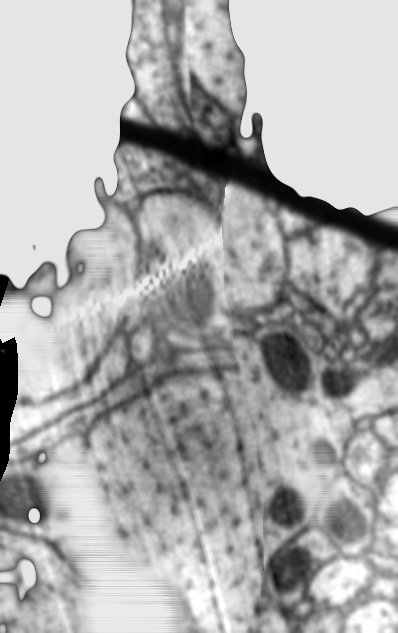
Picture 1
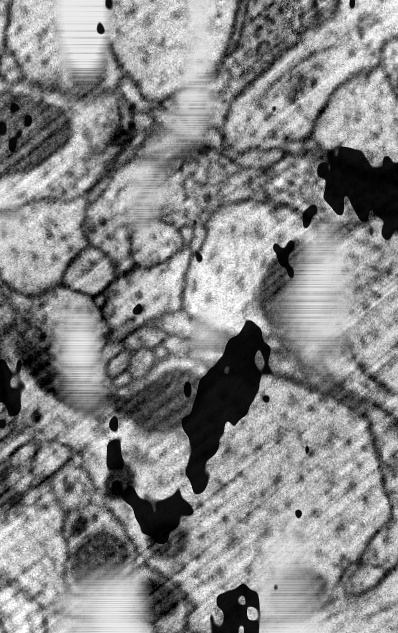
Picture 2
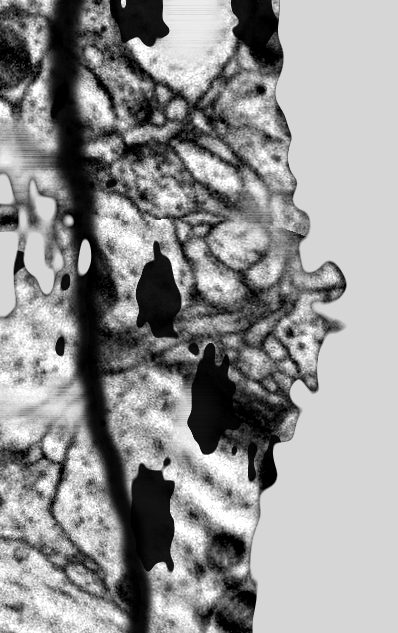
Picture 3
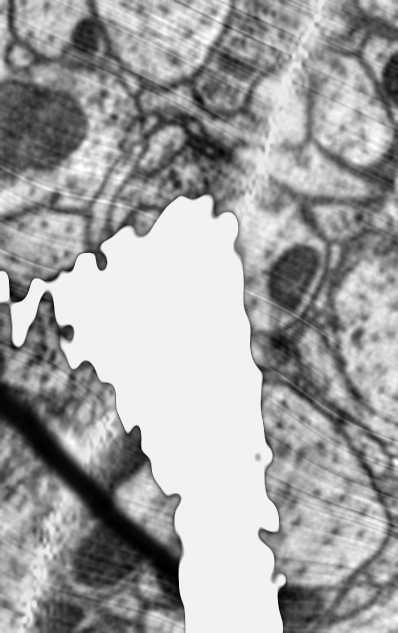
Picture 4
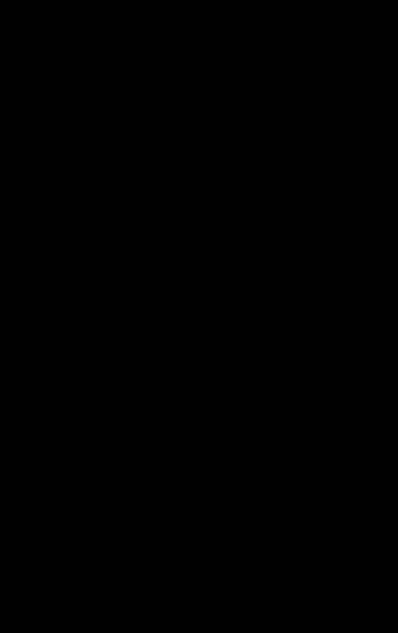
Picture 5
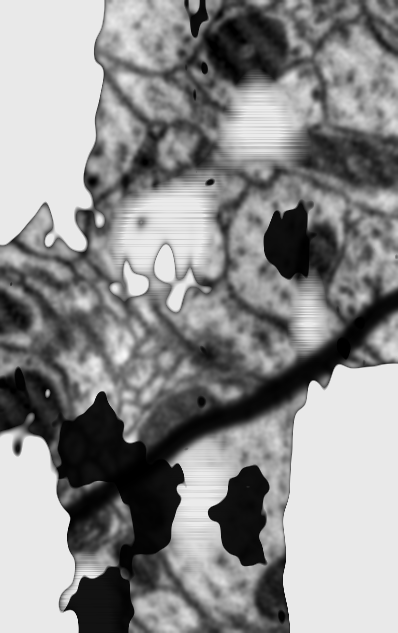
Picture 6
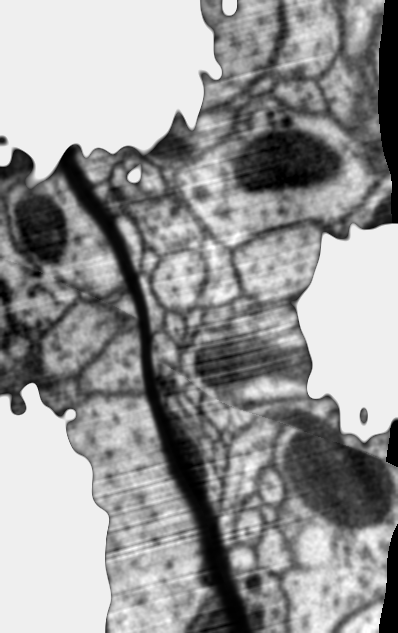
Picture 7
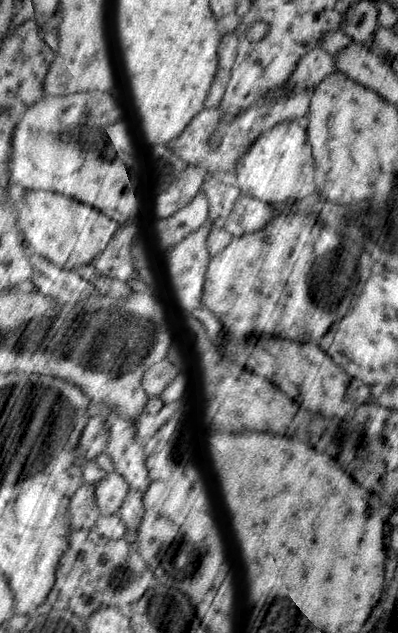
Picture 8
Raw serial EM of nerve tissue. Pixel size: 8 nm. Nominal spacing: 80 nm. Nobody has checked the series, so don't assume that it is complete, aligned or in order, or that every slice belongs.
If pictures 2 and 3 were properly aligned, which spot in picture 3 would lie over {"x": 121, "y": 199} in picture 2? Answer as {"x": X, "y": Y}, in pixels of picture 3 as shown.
{"x": 232, "y": 194}

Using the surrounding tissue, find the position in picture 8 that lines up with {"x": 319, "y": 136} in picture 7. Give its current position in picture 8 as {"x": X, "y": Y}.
{"x": 47, "y": 113}

